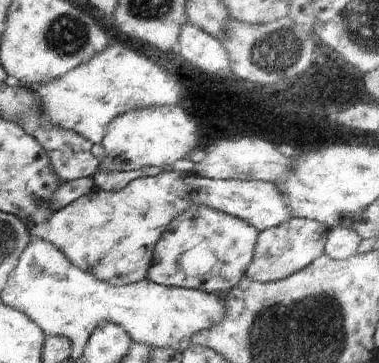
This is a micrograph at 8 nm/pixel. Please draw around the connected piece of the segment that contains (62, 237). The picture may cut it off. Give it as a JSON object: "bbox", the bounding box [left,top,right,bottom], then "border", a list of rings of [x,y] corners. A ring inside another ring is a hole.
{"bbox":[29,168,292,286],"border":[[[169,168],[152,177],[139,175],[117,192],[96,188],[71,201],[53,213],[47,223],[29,232],[54,244],[83,272],[107,284],[121,286],[147,276],[152,252],[163,230],[191,205],[203,205],[240,218],[259,232],[286,223],[292,217],[285,196],[273,183],[208,179]]]}

